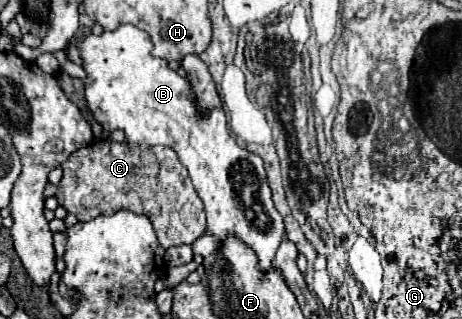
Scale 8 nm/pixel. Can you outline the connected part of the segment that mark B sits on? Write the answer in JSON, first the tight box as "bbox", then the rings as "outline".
{"bbox":[80,24,284,272],"outline":[[[122,24],[114,32],[102,32],[102,36],[90,34],[84,38],[80,54],[88,72],[84,80],[88,108],[104,130],[124,130],[130,144],[162,144],[176,150],[204,202],[204,234],[216,238],[214,256],[220,252],[222,242],[234,236],[254,250],[262,272],[272,270],[274,254],[284,238],[284,220],[274,208],[262,158],[234,142],[222,110],[200,116],[194,100],[188,96],[190,82],[172,72],[166,60],[150,56],[150,48],[150,36],[132,24]]]}

